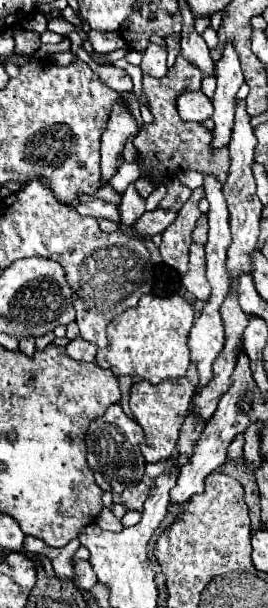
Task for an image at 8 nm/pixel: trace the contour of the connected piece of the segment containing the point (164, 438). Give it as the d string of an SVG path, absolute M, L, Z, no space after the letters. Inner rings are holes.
M189 366L187 374L175 380L163 380L159 384L149 384L149 382L137 382L131 388L131 398L129 406L133 410L135 420L141 424L145 442L141 444L141 452L145 462L163 462L169 460L175 452L175 444L179 438L179 430L183 426L183 416L189 412L191 406L191 396L195 392L195 386L199 382L195 366Z

